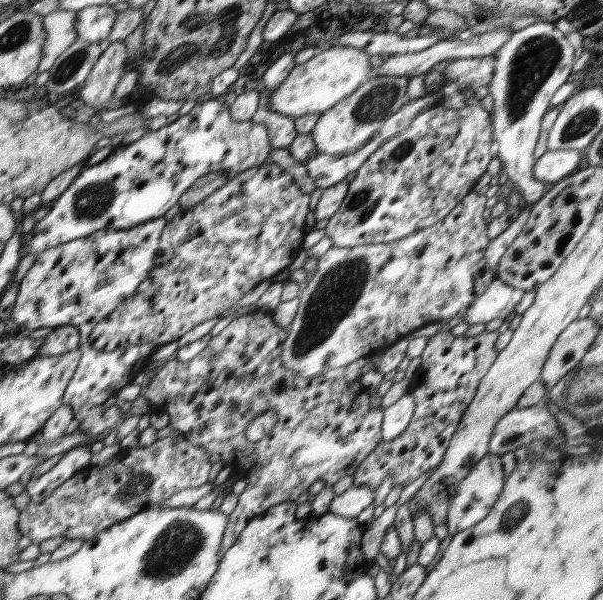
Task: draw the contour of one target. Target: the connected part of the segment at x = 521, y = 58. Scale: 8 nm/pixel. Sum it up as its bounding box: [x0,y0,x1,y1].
[487,22,575,204]

